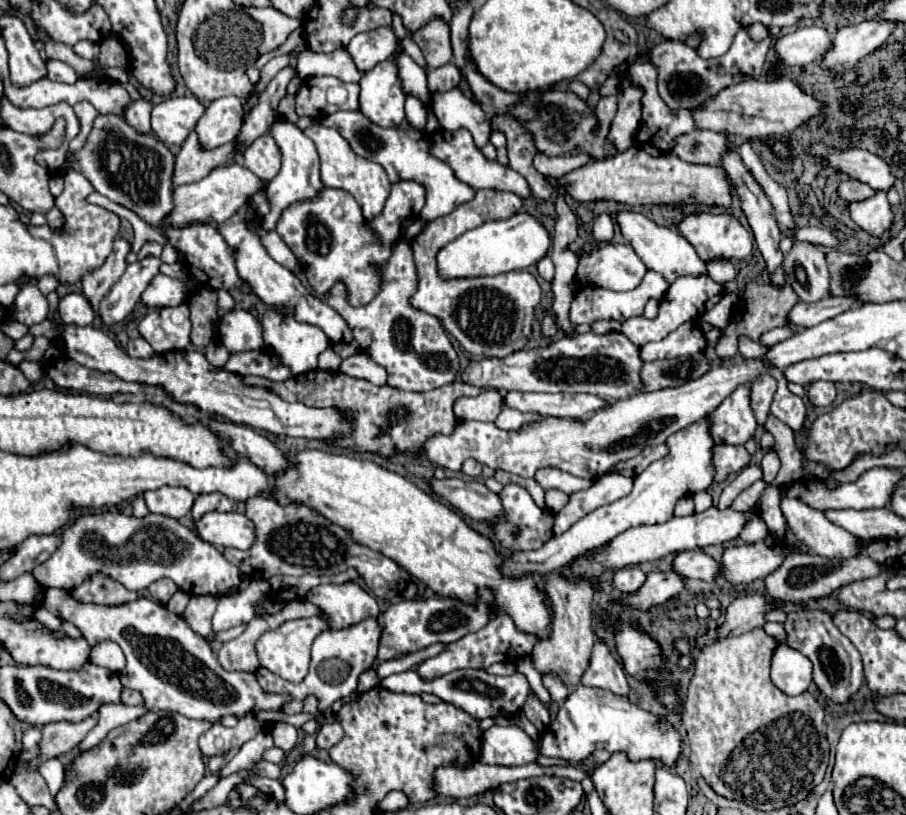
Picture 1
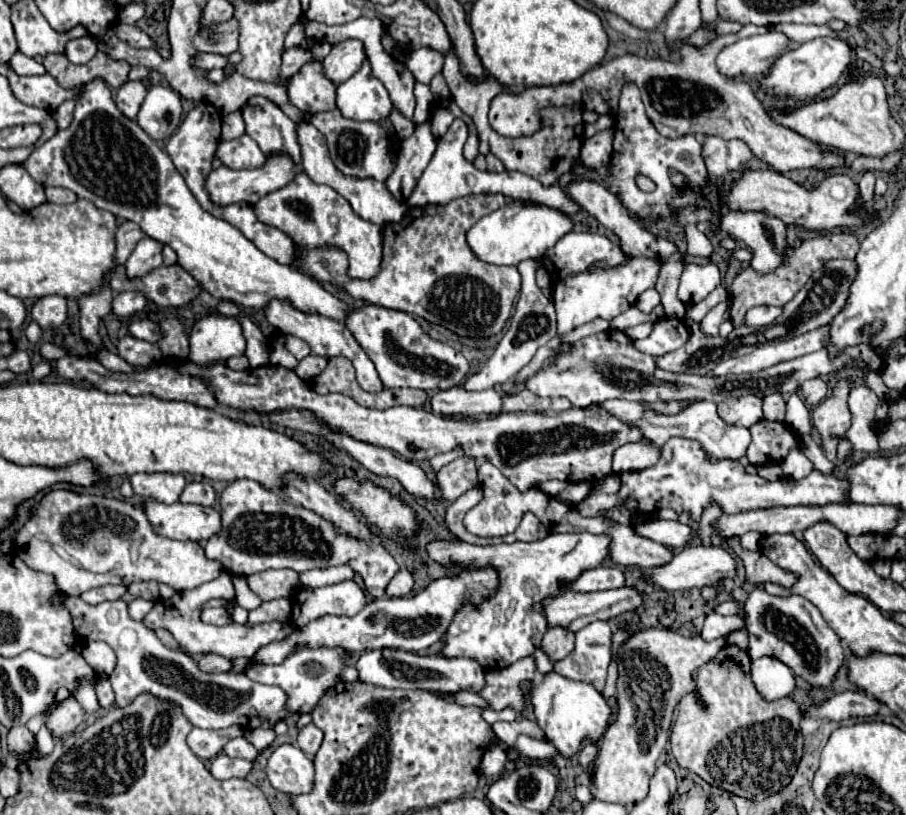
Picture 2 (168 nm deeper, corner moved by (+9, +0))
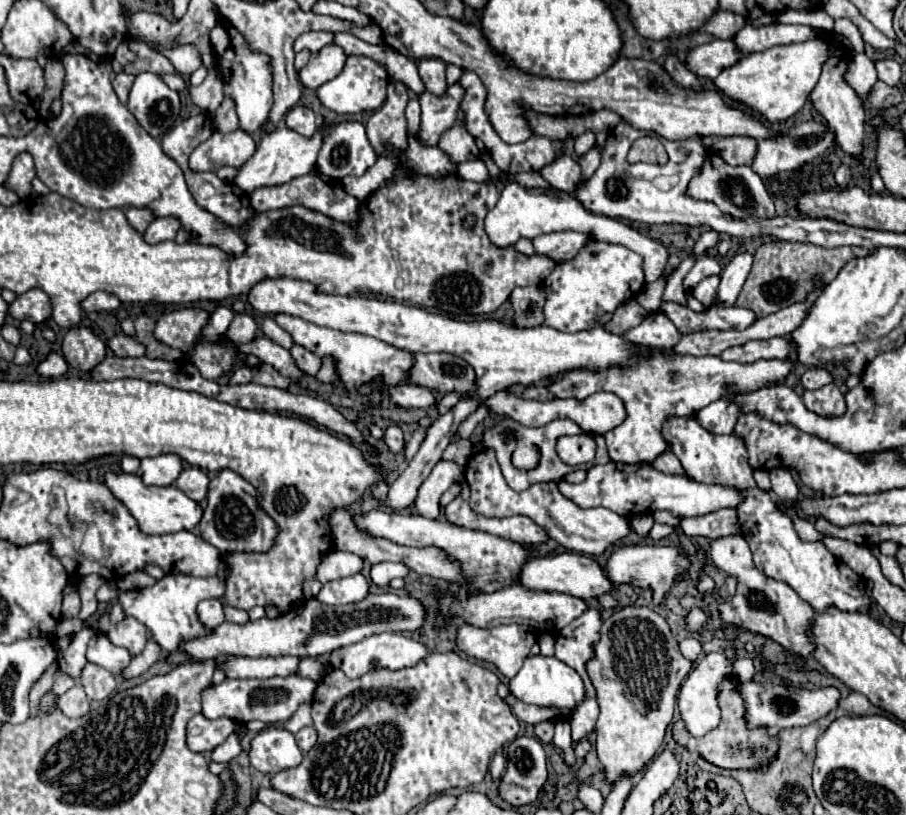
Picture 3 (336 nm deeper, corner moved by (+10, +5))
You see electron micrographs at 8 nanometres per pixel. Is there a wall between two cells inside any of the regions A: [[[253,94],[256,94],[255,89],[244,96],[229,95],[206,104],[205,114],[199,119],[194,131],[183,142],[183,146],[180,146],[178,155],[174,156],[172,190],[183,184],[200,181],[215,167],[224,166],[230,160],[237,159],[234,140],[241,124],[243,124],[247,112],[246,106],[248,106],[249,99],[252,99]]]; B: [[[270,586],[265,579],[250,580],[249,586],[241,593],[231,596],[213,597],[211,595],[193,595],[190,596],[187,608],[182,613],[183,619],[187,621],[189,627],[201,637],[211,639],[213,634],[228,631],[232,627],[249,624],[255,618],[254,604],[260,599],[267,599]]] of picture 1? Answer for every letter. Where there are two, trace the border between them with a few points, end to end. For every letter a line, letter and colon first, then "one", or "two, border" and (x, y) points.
A: two, border (194, 129), (198, 141), (204, 149), (216, 147), (229, 141), (233, 142)
B: two, border (218, 598), (211, 617), (211, 631), (213, 633)

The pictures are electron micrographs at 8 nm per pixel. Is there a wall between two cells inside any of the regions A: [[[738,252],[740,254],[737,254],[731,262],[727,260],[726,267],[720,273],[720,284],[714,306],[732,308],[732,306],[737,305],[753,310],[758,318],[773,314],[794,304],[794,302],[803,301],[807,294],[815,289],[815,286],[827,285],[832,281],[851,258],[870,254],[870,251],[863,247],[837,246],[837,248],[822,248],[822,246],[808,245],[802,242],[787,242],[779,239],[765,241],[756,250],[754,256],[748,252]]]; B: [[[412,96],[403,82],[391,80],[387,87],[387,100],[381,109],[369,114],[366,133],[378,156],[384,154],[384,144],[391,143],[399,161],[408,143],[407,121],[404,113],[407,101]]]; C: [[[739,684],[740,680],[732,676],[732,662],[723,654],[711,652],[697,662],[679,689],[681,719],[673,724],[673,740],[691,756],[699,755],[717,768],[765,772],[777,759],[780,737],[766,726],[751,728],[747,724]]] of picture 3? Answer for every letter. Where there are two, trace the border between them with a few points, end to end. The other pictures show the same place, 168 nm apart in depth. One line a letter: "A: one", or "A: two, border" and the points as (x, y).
A: two, border (753, 256), (750, 269), (736, 298), (736, 304)
B: one
C: two, border (731, 675), (716, 687), (720, 717), (712, 729), (695, 736), (682, 718)

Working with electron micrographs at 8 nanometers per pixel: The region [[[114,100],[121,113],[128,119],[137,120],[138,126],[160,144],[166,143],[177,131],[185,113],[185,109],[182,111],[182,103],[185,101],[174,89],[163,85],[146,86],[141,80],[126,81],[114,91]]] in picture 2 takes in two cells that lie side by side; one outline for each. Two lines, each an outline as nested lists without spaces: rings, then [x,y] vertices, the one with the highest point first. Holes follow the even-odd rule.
[[[126,81],[114,91],[114,100],[121,113],[128,119],[137,120],[137,113],[147,92],[144,81]]]
[[[147,86],[144,101],[137,113],[138,126],[158,143],[166,143],[184,117],[182,103],[185,101],[181,95],[169,86]]]

